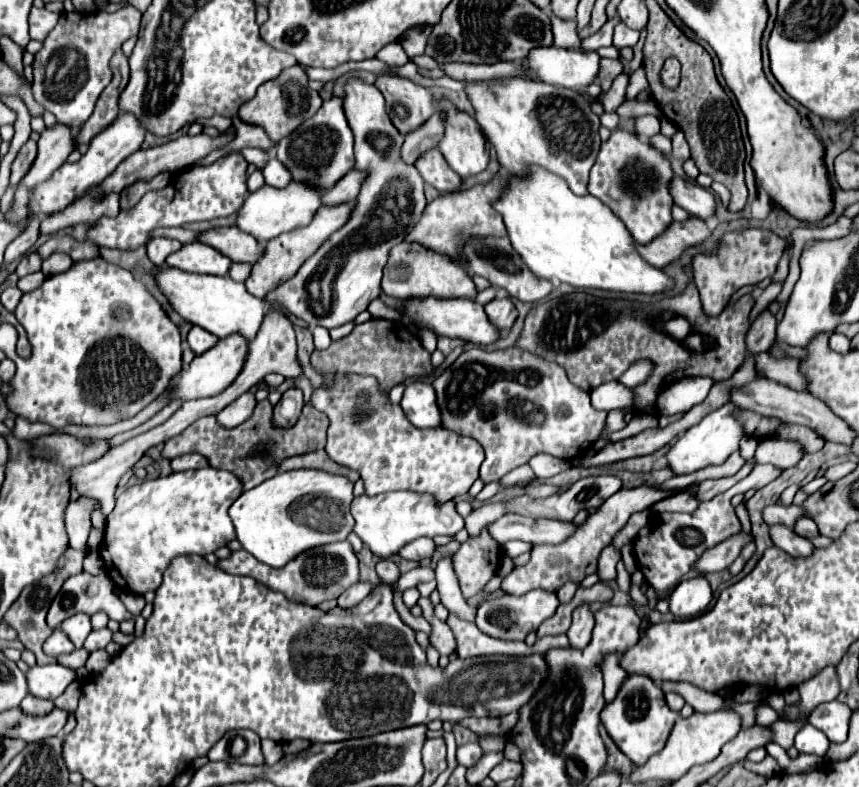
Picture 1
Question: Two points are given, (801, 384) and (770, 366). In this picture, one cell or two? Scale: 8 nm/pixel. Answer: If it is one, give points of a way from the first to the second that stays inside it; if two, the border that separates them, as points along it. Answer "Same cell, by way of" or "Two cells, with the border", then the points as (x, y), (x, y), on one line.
Same cell, by way of (786, 372)

